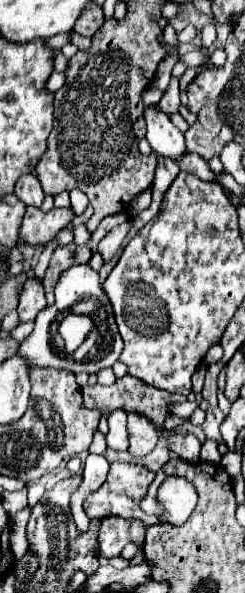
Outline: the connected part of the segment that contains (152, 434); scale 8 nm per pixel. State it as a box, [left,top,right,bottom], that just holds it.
[128,418,158,458]

